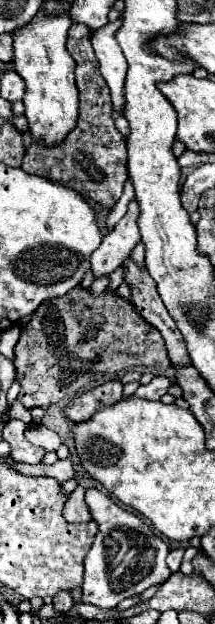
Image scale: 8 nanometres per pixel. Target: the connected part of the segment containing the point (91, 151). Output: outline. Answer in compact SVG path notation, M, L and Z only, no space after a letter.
M71 25L67 35L67 51L77 63L75 83L79 89L79 123L69 133L69 137L57 147L45 147L31 143L29 151L23 157L21 169L45 177L49 181L57 181L81 193L87 199L97 201L99 205L111 209L121 193L123 183L127 179L127 147L123 135L117 131L115 121L111 117L111 97L105 79L99 73L99 63L91 47L91 35L85 25Z

